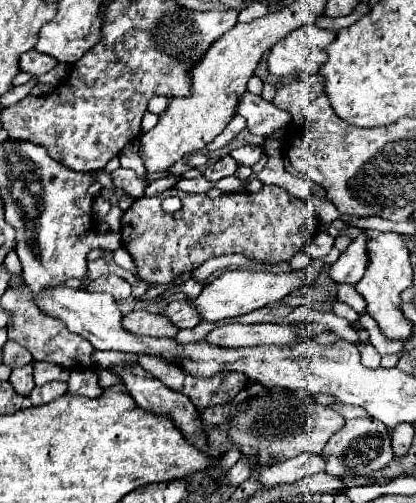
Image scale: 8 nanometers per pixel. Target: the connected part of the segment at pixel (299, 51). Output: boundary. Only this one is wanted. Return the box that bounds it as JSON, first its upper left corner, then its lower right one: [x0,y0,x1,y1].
[267,24,335,76]

